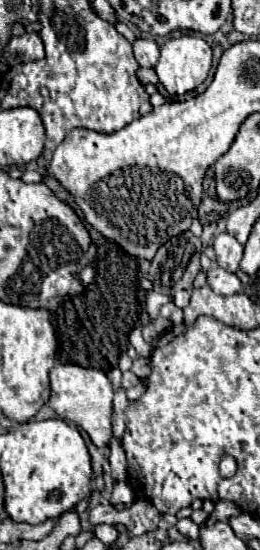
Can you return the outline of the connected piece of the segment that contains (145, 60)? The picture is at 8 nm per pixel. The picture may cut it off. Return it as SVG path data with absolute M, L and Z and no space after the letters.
M140 37L134 41L134 57L140 63L140 67L154 67L158 61L158 55L160 55L160 51L158 51L158 45L154 39Z

